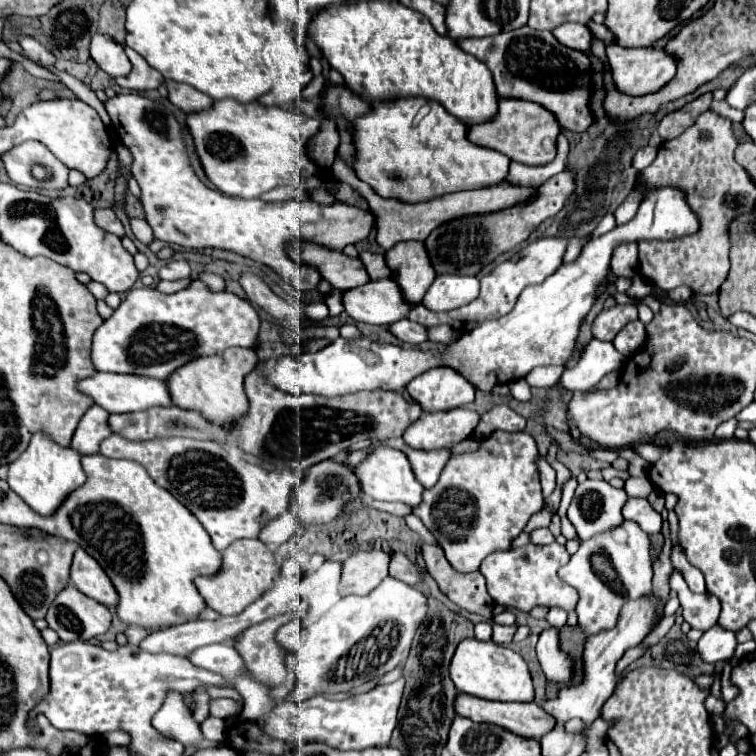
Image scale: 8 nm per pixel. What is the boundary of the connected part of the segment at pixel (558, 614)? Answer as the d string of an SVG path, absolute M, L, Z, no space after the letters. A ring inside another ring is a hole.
M551 608L549 612L547 612L547 618L545 618L551 626L555 626L555 628L563 628L565 626L565 622L567 622L567 612L565 610L559 610L559 608Z

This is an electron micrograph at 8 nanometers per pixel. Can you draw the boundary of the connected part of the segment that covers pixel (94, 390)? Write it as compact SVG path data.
M93 374L77 382L77 390L93 400L93 404L101 406L109 414L123 414L123 412L139 412L151 406L171 406L169 390L165 380L155 378L135 378L129 374Z

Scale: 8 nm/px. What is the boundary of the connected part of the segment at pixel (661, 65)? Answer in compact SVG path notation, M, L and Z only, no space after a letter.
M607 44L607 56L609 56L615 88L627 96L645 96L645 94L653 94L661 90L675 76L675 70L677 70L675 58L665 54L665 50L623 48L615 44Z

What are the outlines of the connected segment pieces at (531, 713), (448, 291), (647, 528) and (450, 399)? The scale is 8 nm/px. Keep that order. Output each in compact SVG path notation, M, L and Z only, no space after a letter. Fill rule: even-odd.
M459 692L453 708L459 716L473 722L497 724L519 736L535 740L541 740L541 736L555 724L551 722L551 716L545 714L545 710L535 702L493 702Z
M443 274L437 276L423 298L423 306L433 312L447 312L473 302L479 296L479 280L475 276Z
M629 498L623 506L623 518L637 522L647 534L661 530L661 514L657 514L645 498Z
M451 368L423 372L407 384L407 392L423 412L447 412L475 400L475 388Z

